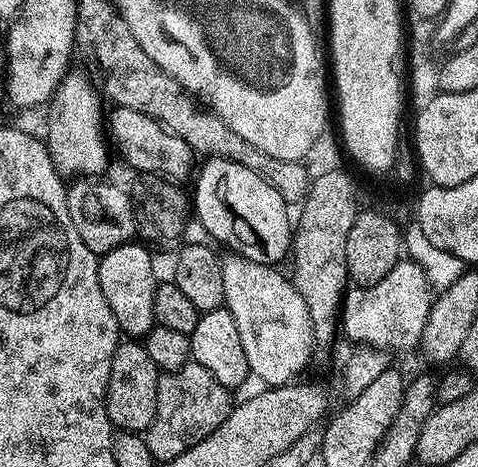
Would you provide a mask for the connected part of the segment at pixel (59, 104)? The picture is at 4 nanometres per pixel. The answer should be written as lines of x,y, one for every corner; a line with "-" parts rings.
75,70
69,71
65,75
64,81
56,87
55,97
50,104
52,125
48,128
49,136
46,136
46,143
56,171
64,178
96,178
104,174
108,168
110,144
106,139
106,108
100,105
102,96
97,85
93,84
82,73
75,72

